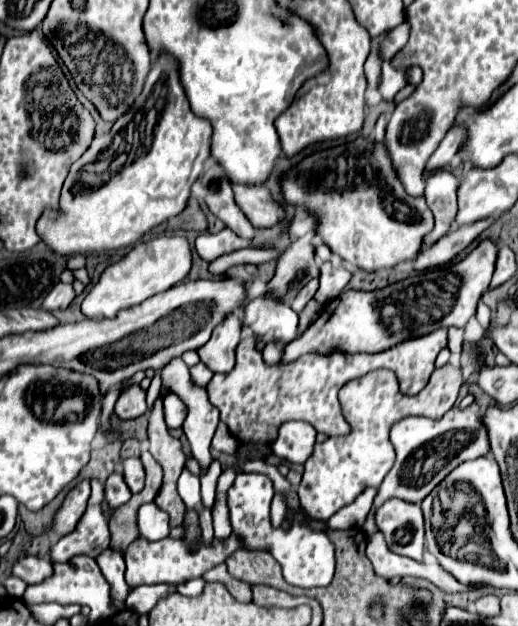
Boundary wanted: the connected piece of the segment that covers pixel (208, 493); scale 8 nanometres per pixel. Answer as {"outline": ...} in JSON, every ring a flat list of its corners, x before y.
{"outline":[[214,460,212,466,208,468,208,474,200,478,200,482,202,482,202,506,204,506,204,508,212,508,212,504,214,504,216,482,218,482,218,476,220,476,220,474,222,474,220,462]]}

